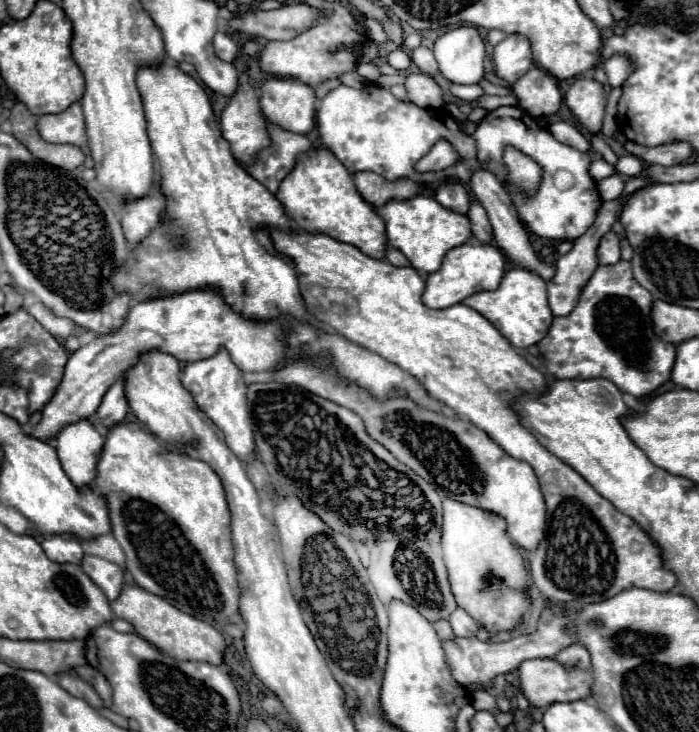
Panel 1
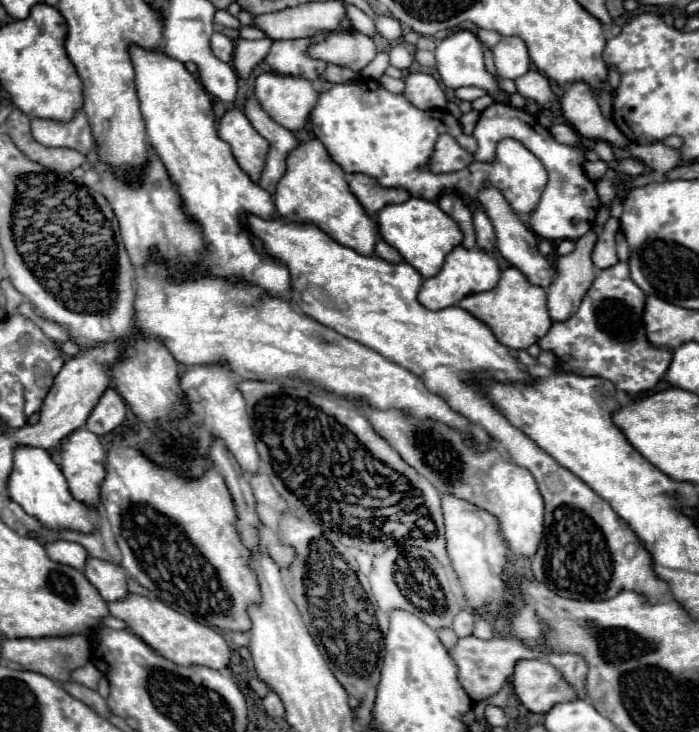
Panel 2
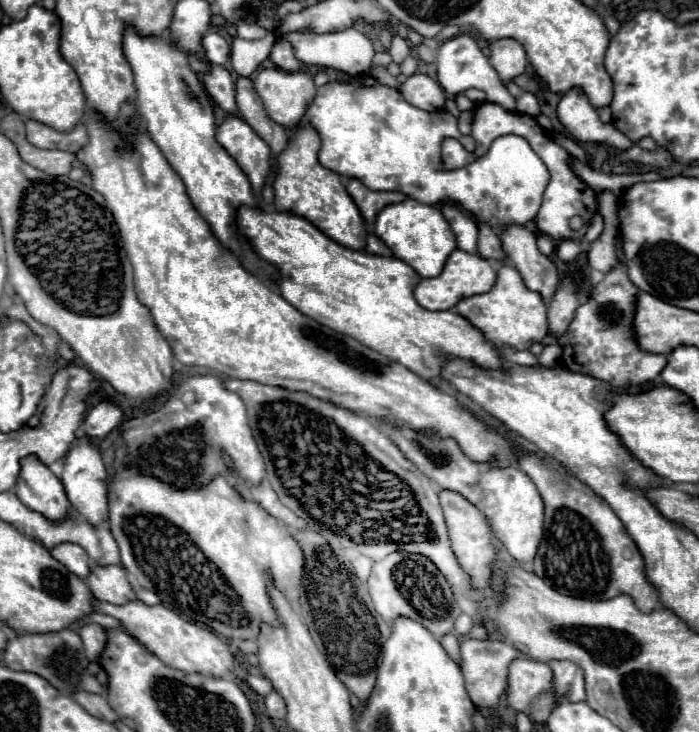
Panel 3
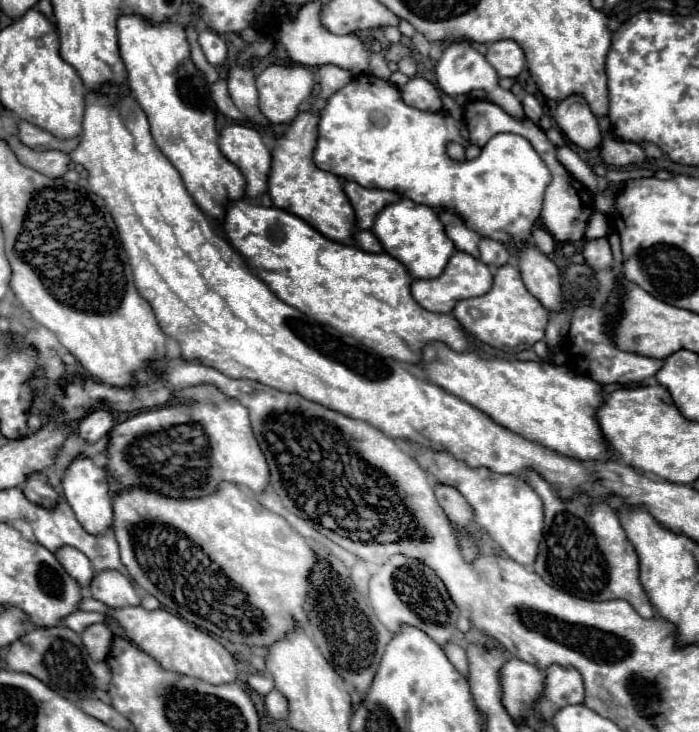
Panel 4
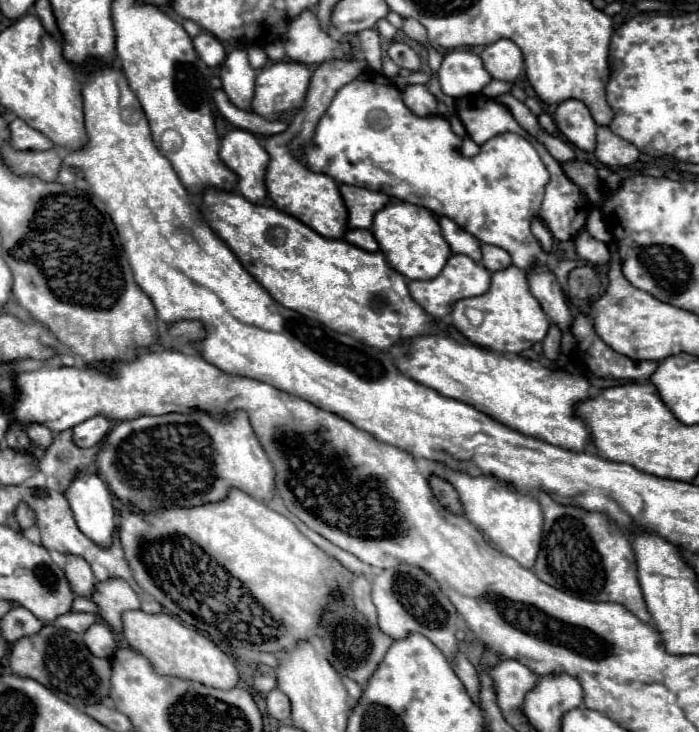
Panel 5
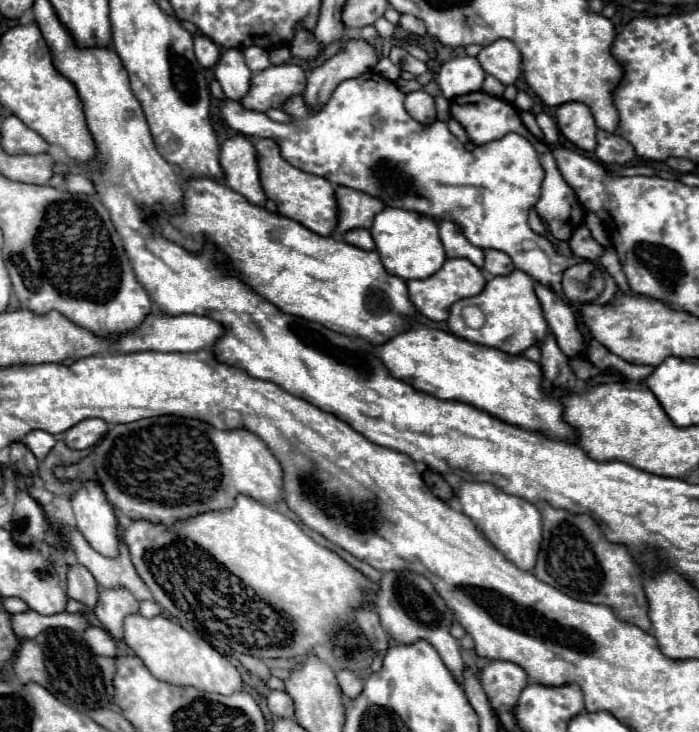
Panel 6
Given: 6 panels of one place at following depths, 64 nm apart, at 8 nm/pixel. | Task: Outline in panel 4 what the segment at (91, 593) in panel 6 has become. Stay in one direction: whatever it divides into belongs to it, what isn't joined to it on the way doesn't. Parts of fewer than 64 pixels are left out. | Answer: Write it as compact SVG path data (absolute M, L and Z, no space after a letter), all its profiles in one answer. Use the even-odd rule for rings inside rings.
M62 546L54 552L54 556L58 558L58 562L64 566L64 570L78 580L78 584L82 588L86 588L90 584L90 578L94 576L92 564L86 558L86 554L82 554L80 550L72 548L72 546Z

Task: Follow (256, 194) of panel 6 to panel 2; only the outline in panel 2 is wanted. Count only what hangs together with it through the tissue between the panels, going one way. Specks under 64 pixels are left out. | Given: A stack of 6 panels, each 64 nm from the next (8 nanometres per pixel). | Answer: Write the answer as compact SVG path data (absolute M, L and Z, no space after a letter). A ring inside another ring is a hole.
M230 108L218 126L218 136L232 146L232 154L242 170L258 182L258 174L266 162L268 140L262 138L250 124L242 108Z

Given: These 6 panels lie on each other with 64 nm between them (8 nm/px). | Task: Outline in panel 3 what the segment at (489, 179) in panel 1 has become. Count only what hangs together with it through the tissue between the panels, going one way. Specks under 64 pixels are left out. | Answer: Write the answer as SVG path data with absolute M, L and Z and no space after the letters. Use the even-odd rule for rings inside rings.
M508 224L500 234L500 242L506 258L510 258L526 286L540 292L548 302L558 288L560 278L556 266L536 248L536 234L526 226Z

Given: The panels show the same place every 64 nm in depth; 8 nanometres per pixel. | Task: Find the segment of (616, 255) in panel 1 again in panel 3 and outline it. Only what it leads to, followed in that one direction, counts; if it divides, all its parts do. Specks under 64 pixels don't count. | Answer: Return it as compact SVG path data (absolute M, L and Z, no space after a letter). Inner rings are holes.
M604 214L604 232L600 238L596 238L588 250L588 264L590 268L596 268L600 272L610 272L616 264L616 248L614 238L618 232L618 220L616 214Z

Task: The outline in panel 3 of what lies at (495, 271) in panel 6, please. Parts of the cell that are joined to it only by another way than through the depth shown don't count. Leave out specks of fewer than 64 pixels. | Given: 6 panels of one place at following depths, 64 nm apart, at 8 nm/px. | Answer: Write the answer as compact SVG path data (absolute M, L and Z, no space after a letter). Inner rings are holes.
M478 222L478 254L482 254L484 258L490 258L490 260L502 260L504 258L500 236L486 222Z

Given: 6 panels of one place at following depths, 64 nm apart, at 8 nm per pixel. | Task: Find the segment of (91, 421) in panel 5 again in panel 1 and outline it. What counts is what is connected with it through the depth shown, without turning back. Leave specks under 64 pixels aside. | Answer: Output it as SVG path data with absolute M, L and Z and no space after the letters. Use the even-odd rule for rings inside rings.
M120 378L104 396L100 408L98 408L98 418L102 426L110 426L110 424L118 424L124 420L124 416L128 414L130 406L126 408L126 394L124 394L124 378Z

